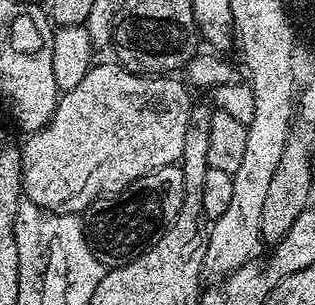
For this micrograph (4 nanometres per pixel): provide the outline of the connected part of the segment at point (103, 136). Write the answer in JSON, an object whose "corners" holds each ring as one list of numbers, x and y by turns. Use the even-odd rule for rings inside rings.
{"corners":[[118,62,103,63,92,66,90,71,85,73,81,85,77,85,72,91,62,92,58,96,58,103,51,119,38,131,28,134,27,144,24,142,21,147,21,158,23,161,23,182,22,190,30,202,35,203,44,213,54,213,56,215,73,215,86,212,87,208,100,197,106,197,124,191,133,181,145,177,150,171,156,171,162,167,169,167,178,164,183,157,185,149,185,133,191,120,191,109,193,100,186,86,175,77,148,77,139,75,136,71,131,71,128,67,120,65]]}

